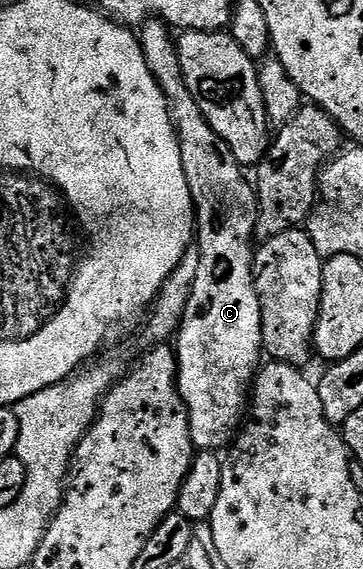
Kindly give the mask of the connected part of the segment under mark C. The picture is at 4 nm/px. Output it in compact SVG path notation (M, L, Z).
M152 16L145 19L138 27L138 38L140 40L140 48L143 51L143 57L146 58L147 68L150 69L152 76L159 83L159 87L163 91L163 95L167 99L168 108L171 111L171 119L176 127L176 135L179 137L179 148L182 149L182 169L186 173L186 185L190 185L190 197L192 204L196 206L196 226L198 228L194 239L200 249L200 260L196 263L196 276L192 282L192 292L190 293L190 301L184 310L184 317L180 321L180 329L174 336L174 350L176 352L176 384L180 390L182 401L188 410L188 420L190 421L190 437L192 438L193 448L201 451L219 452L220 447L227 448L233 442L234 436L237 434L238 428L242 423L242 416L246 411L246 404L250 399L250 388L256 378L256 372L261 366L262 352L264 351L264 338L262 337L262 309L260 308L260 295L256 291L256 272L254 270L254 240L256 239L256 218L258 217L258 205L256 204L256 188L246 176L245 168L241 167L238 160L234 157L234 153L230 151L230 147L213 129L204 117L202 111L198 107L198 103L194 100L194 95L190 93L189 87L185 83L185 77L182 73L181 61L177 55L177 42L175 41L173 32L168 24Z

